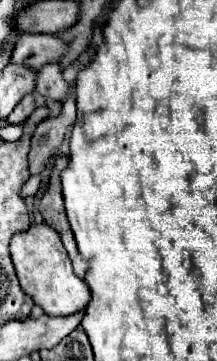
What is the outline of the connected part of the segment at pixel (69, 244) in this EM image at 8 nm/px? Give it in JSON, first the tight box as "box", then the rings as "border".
{"box":[40,156,88,278],"border":[[[56,156],[54,160],[54,168],[50,172],[50,180],[48,180],[48,188],[44,190],[44,196],[40,200],[40,214],[44,216],[44,222],[50,224],[62,238],[68,256],[72,260],[74,272],[84,278],[88,272],[88,262],[82,258],[82,254],[78,252],[74,234],[70,230],[66,212],[64,212],[64,198],[62,198],[62,186],[60,186],[60,170],[66,166],[68,158],[66,156]]]}

